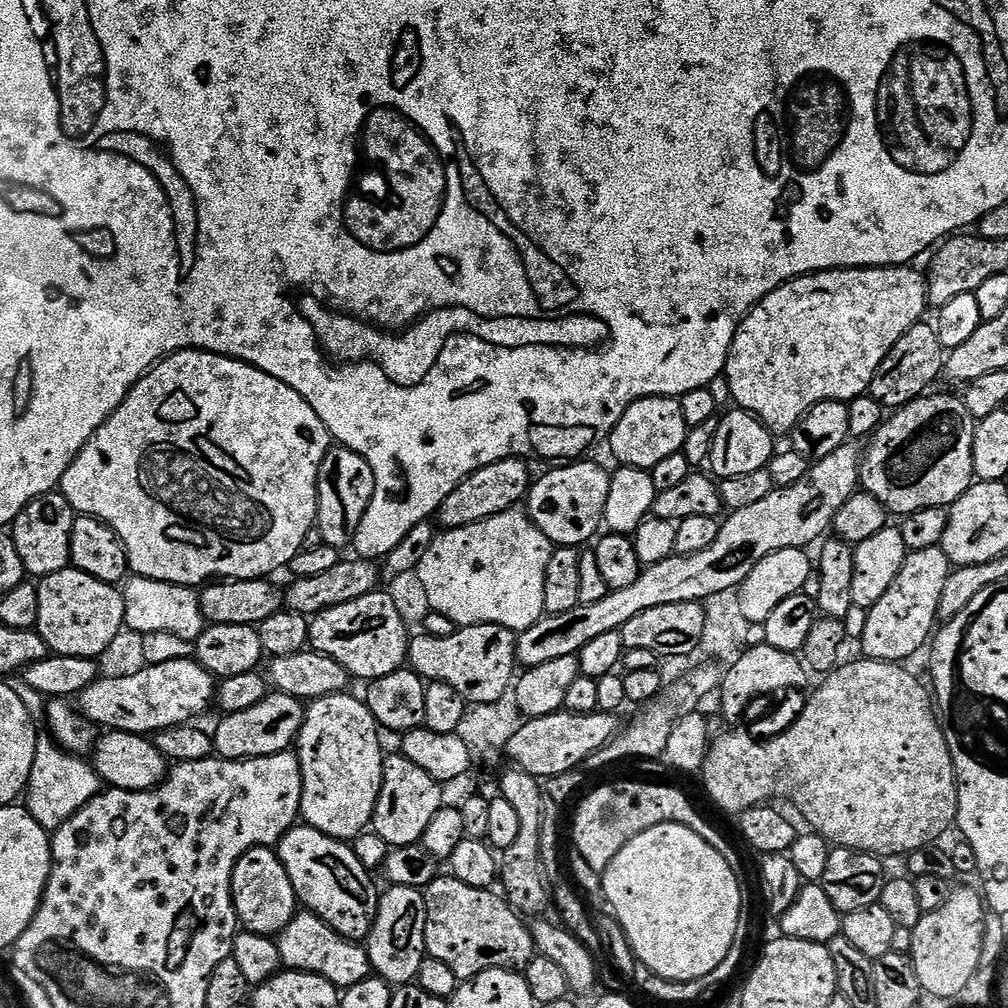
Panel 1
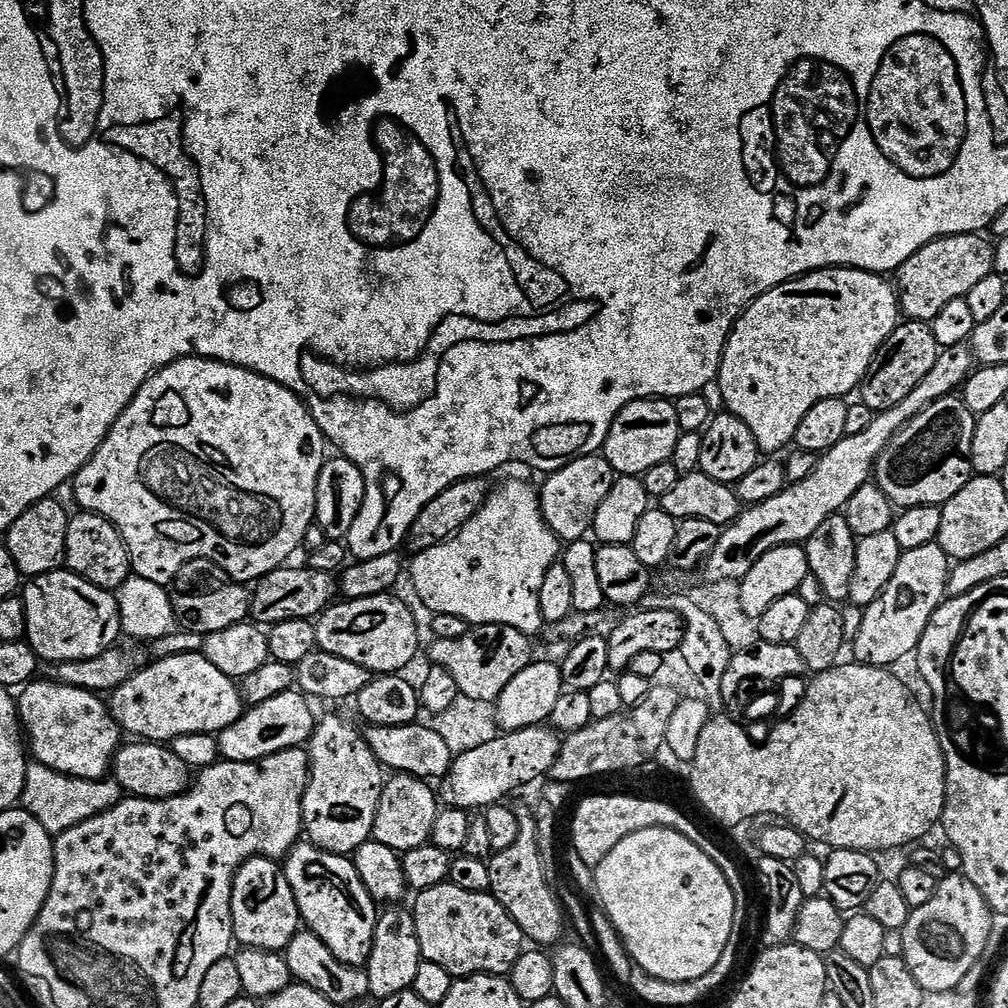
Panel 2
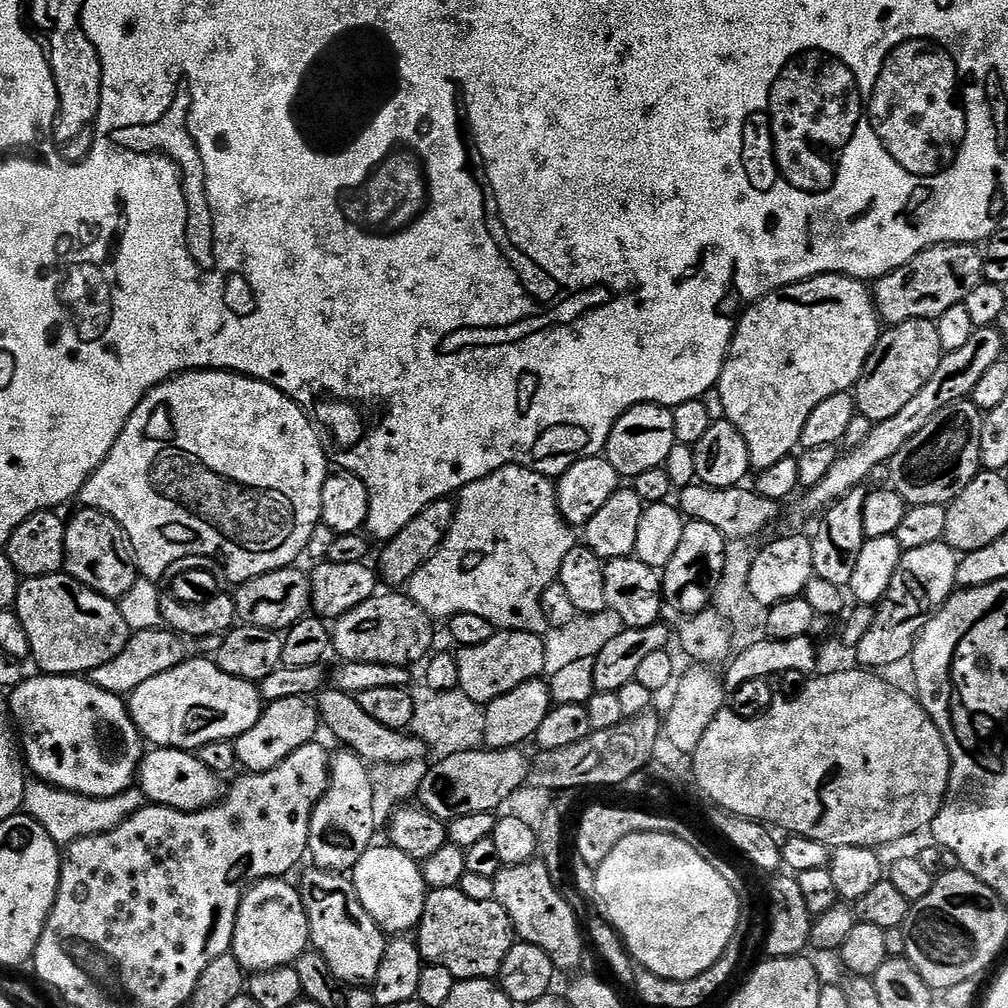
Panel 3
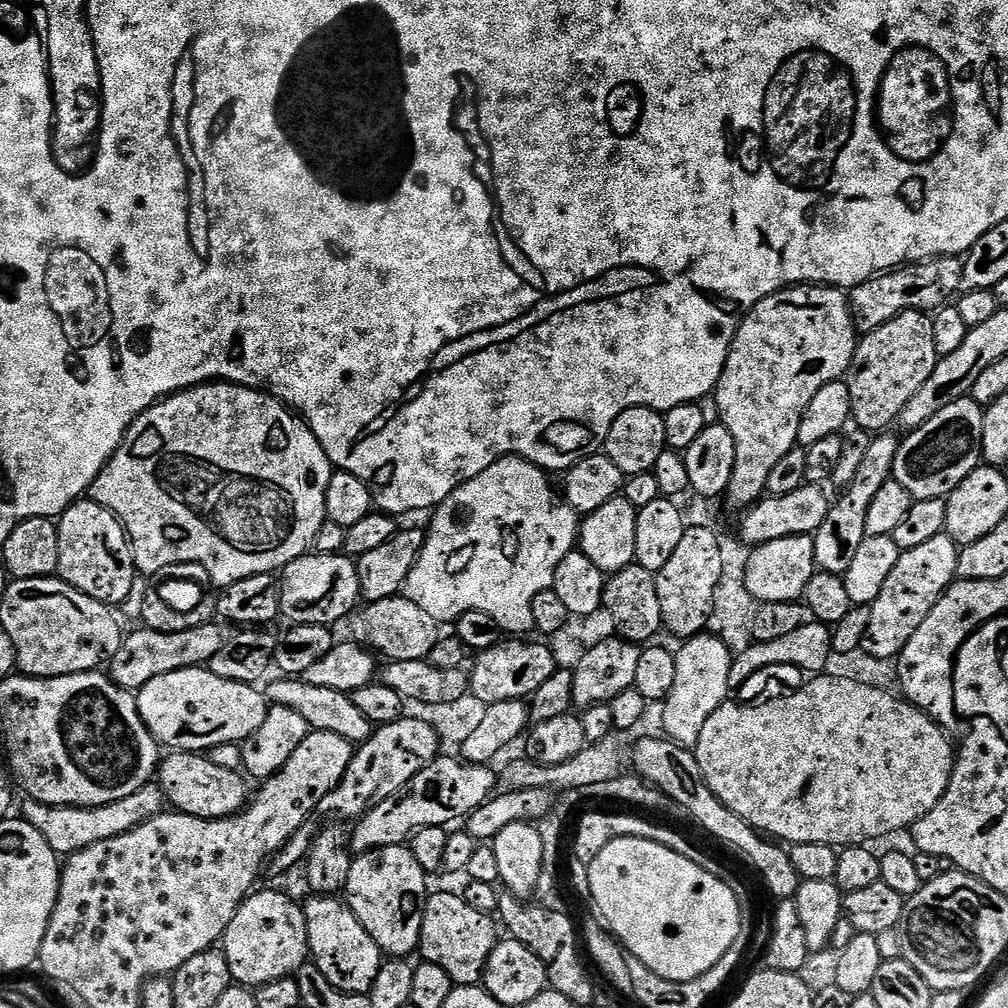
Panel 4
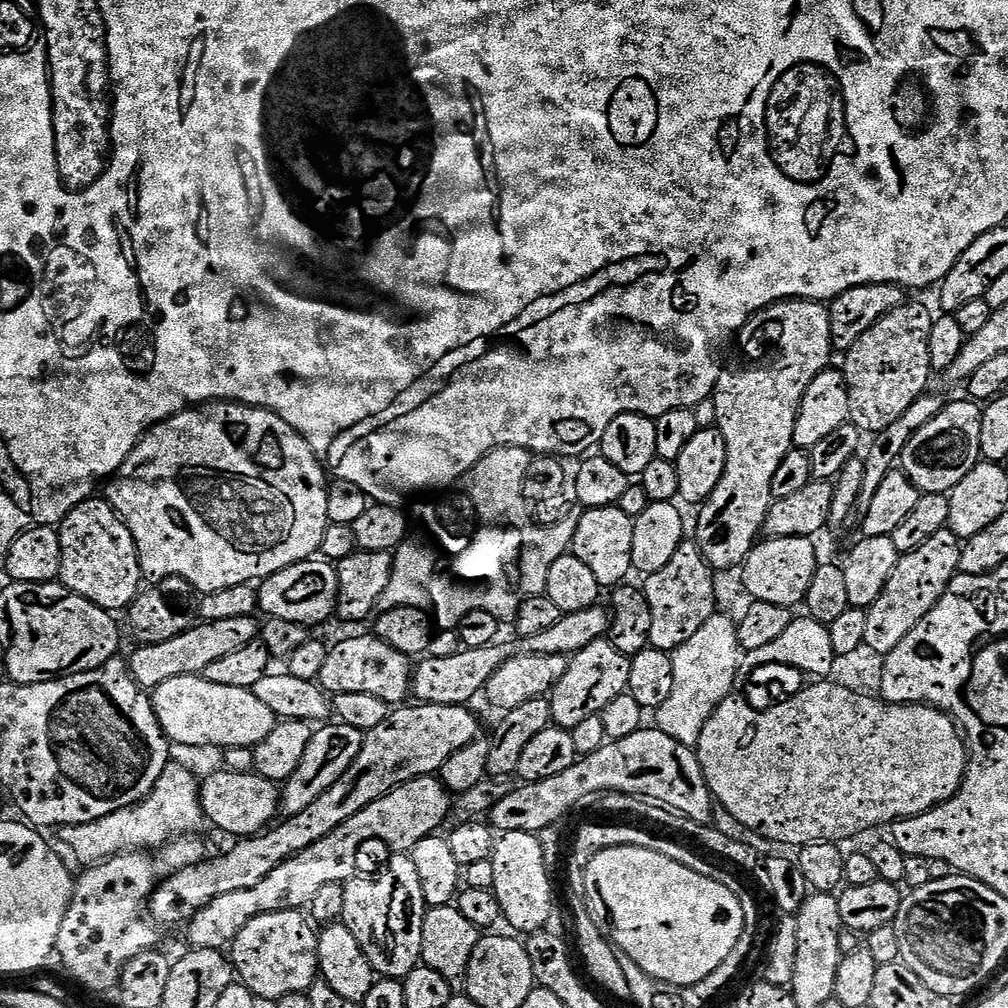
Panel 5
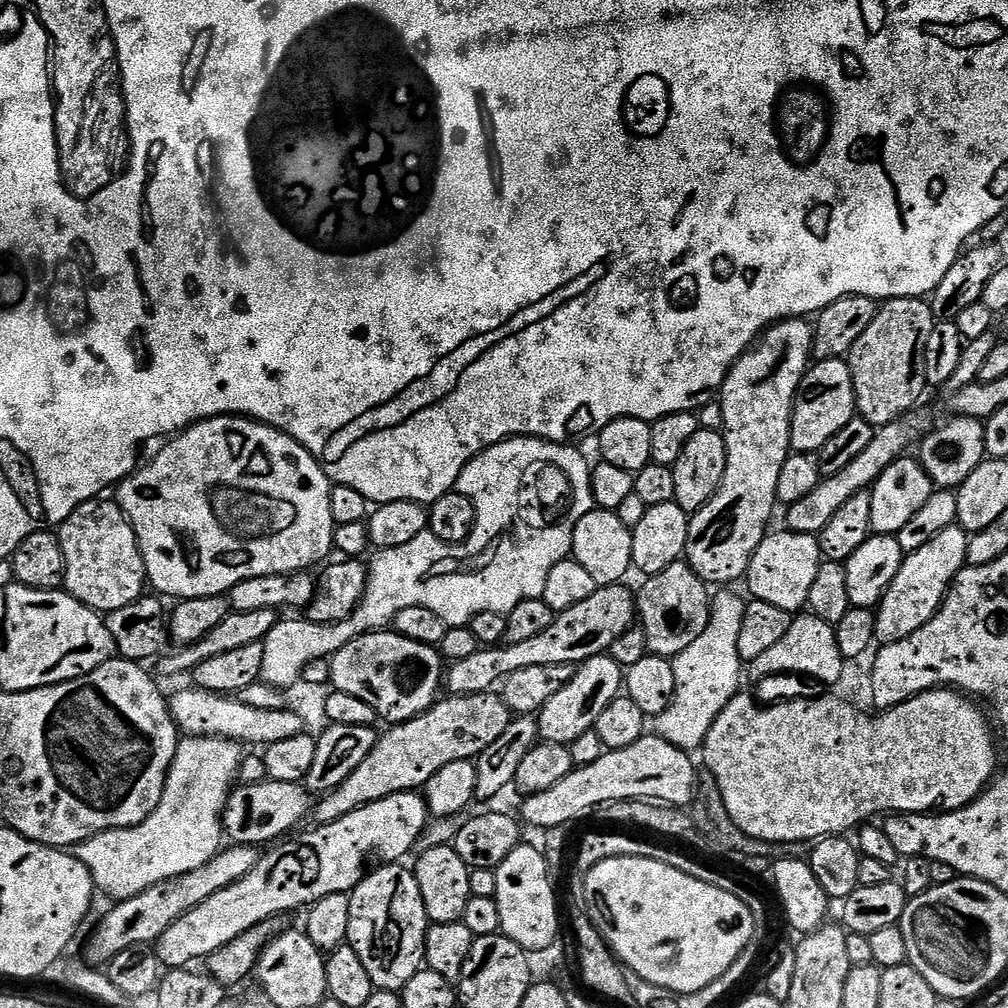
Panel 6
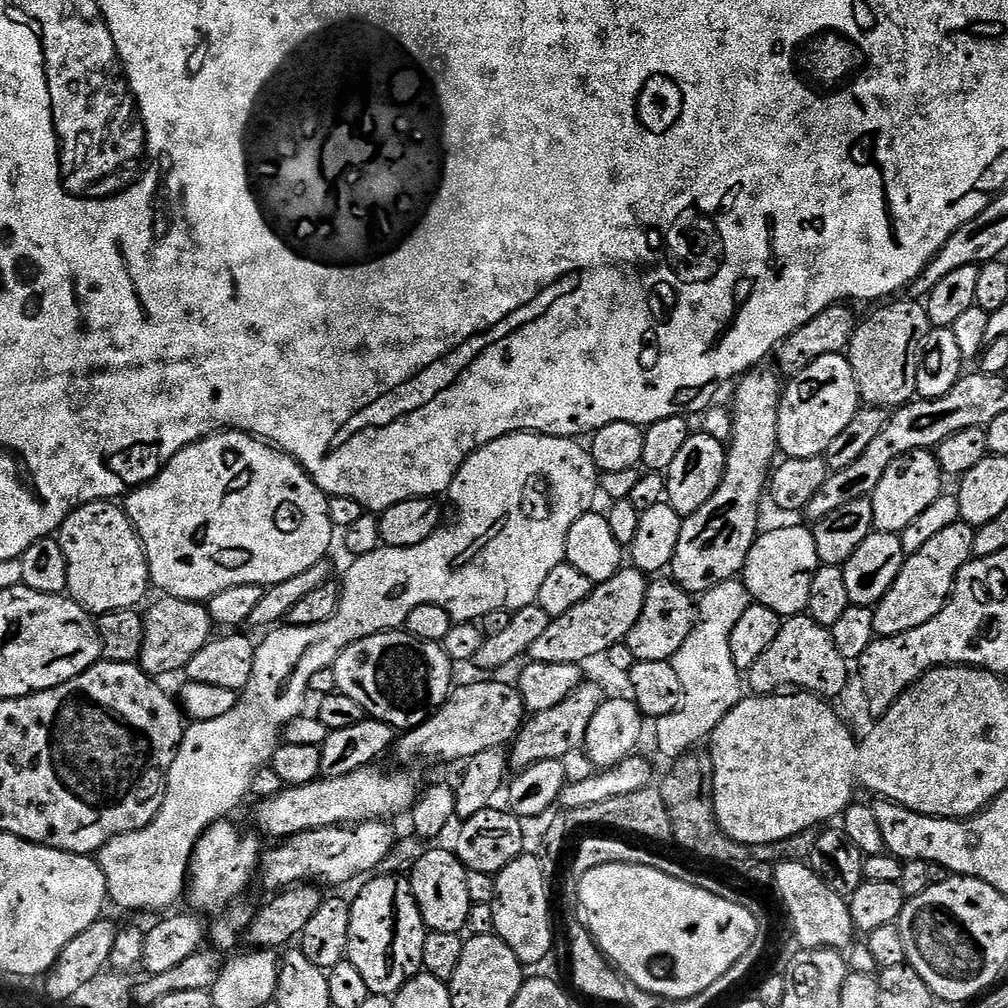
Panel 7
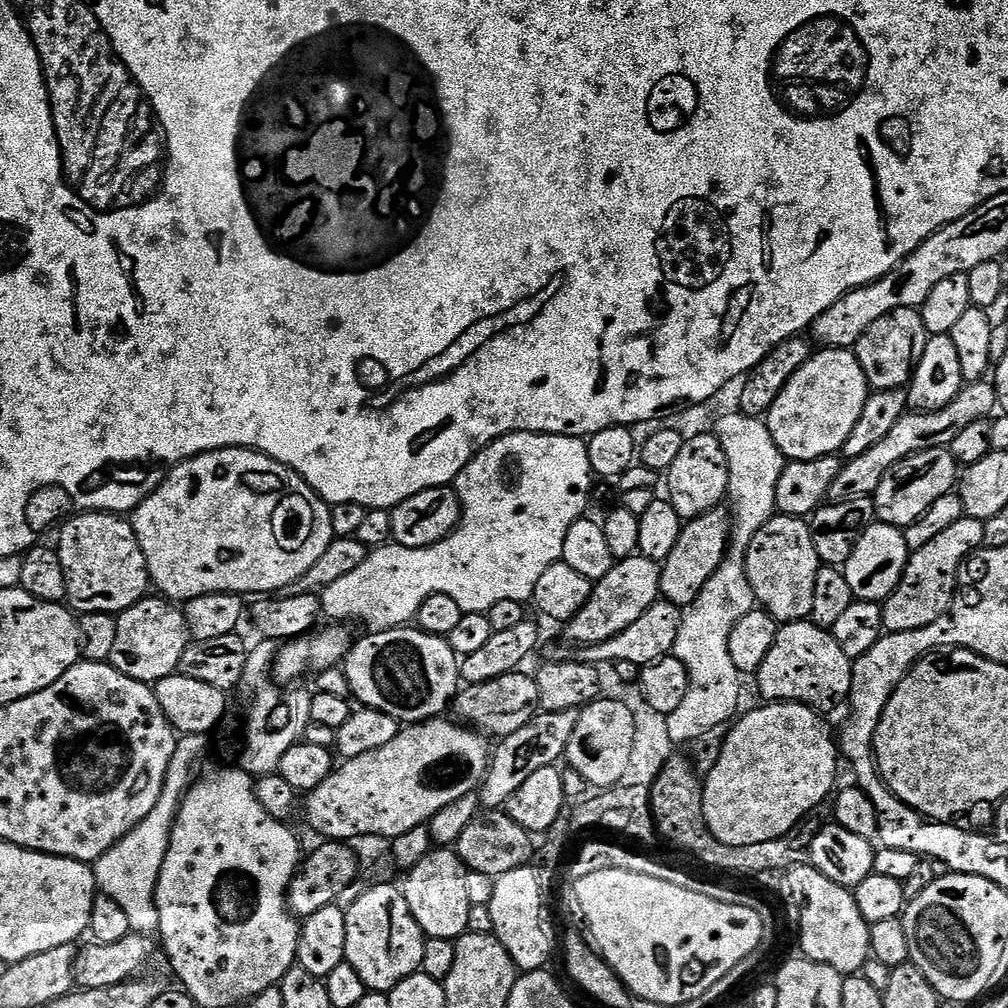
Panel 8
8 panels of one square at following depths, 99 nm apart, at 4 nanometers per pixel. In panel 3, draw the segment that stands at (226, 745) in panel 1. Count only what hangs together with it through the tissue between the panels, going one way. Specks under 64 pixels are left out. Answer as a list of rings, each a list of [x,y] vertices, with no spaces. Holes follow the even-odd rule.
[[[288,697],[273,700],[261,711],[258,722],[246,730],[246,734],[236,737],[236,763],[249,773],[268,772],[278,762],[282,762],[294,750],[313,743],[317,739],[316,731],[321,731],[322,721],[317,709],[312,708],[305,697]]]

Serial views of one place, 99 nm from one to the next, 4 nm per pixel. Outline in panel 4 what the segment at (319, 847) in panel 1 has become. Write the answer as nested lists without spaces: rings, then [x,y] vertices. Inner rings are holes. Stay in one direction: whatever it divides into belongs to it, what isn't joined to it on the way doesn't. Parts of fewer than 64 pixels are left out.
[[[313,895],[312,900],[303,901],[304,917],[308,920],[308,951],[311,963],[326,974],[326,982],[343,992],[355,996],[367,996],[378,978],[382,953],[380,948],[366,934],[358,918],[354,918],[347,903],[336,896]]]

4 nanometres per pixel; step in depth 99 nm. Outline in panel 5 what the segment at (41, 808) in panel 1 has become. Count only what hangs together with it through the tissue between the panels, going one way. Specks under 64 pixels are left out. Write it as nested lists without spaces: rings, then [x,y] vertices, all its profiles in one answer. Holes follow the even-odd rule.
[[[169,762],[162,770],[154,790],[135,804],[132,808],[118,810],[114,814],[106,814],[106,818],[98,818],[98,822],[86,822],[82,826],[66,826],[59,829],[58,836],[66,847],[72,851],[74,859],[80,866],[91,866],[101,864],[103,860],[108,860],[111,856],[117,856],[123,852],[135,852],[137,850],[159,850],[169,843],[173,838],[199,833],[200,827],[205,827],[204,811],[200,805],[200,785],[201,781],[196,780],[192,772],[187,772],[182,765],[176,762]]]

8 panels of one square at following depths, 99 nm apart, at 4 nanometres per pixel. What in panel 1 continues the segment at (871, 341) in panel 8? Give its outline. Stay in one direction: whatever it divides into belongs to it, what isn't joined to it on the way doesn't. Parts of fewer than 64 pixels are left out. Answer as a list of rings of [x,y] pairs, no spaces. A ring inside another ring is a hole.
[[[928,322],[915,324],[906,330],[906,334],[902,334],[902,338],[898,338],[898,342],[894,342],[890,354],[882,358],[882,366],[878,366],[872,379],[870,395],[886,410],[901,408],[903,404],[909,404],[916,397],[925,395],[931,389],[928,387],[936,379],[941,379],[945,359],[946,352],[940,346],[935,327]]]

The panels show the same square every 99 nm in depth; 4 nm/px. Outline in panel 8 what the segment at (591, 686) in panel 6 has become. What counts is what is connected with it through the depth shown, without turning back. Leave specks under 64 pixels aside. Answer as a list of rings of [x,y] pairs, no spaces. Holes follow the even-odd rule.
[[[566,710],[565,712],[541,711],[522,730],[503,737],[500,744],[495,745],[494,755],[491,757],[488,774],[484,777],[482,787],[478,795],[481,805],[488,810],[500,810],[507,805],[508,799],[534,774],[537,770],[551,768],[557,763],[556,759],[563,757],[568,751],[568,743],[578,726],[580,712]]]

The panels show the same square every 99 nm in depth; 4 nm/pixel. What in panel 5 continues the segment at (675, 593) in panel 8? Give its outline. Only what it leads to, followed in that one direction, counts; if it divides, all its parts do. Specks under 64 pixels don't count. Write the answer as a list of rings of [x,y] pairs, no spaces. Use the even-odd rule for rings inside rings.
[[[781,300],[756,312],[738,333],[732,361],[723,365],[716,383],[716,427],[726,442],[726,470],[714,494],[704,501],[696,520],[694,539],[706,562],[713,568],[740,568],[756,547],[764,531],[766,514],[772,505],[774,473],[782,458],[792,451],[794,426],[806,390],[818,374],[829,371],[834,354],[829,309],[819,300]]]

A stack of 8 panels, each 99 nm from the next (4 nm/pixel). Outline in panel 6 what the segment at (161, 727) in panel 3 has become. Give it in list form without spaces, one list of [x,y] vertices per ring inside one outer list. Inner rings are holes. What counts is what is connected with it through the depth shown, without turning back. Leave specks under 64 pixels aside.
[[[195,686],[187,687],[170,700],[172,717],[184,736],[218,736],[222,740],[234,740],[244,746],[267,746],[301,736],[307,729],[303,718],[291,708],[255,709],[254,706],[243,705],[228,694],[204,692]]]

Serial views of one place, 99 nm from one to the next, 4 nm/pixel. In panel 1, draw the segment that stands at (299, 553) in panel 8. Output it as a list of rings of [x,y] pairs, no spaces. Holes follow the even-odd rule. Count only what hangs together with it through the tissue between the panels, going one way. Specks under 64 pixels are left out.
[[[185,350],[159,361],[130,390],[130,394],[110,414],[110,418],[86,442],[74,462],[60,479],[58,490],[68,499],[79,515],[92,516],[110,525],[124,543],[129,569],[137,576],[158,582],[187,586],[207,585],[217,578],[225,581],[252,580],[271,577],[279,568],[287,569],[292,559],[301,552],[306,534],[316,524],[316,487],[320,467],[330,447],[328,427],[314,414],[314,410],[286,382],[258,370],[252,364],[220,356],[217,352]]]

